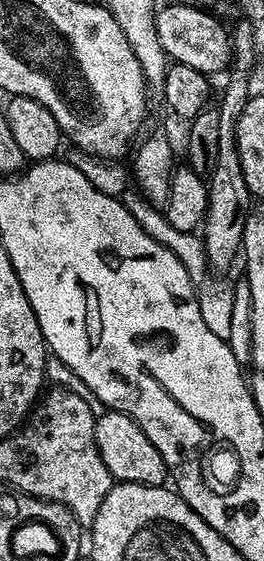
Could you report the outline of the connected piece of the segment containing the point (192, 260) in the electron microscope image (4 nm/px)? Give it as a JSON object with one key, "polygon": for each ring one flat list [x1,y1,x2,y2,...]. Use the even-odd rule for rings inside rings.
{"polygon":[[137,196,137,199,131,202,131,209,135,220,139,223,139,228,143,228,143,232,147,236,151,236,151,240,163,244,163,248,167,248,171,252,175,252,175,256,179,256,179,260,187,268,187,276,191,276,193,287,197,289,199,312,203,312,203,320,206,322,207,328,211,328,211,332,215,332,215,336,227,340,231,336,233,287,228,281,226,283,221,280,213,282,215,274,205,255,204,241,191,231,181,234,174,225,168,223,166,215,152,202,145,201,144,197]]}

